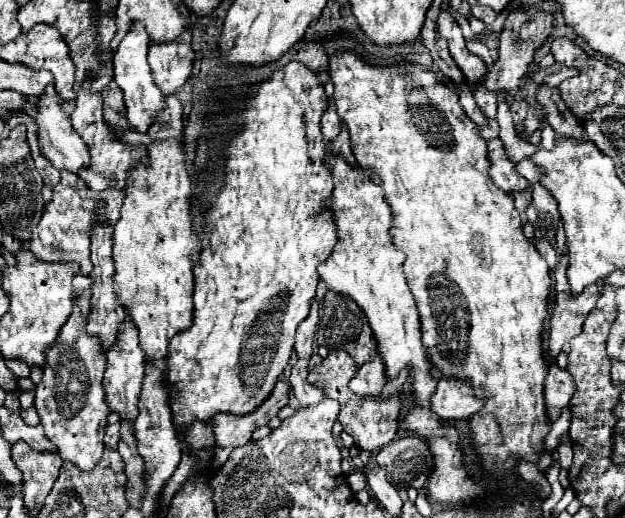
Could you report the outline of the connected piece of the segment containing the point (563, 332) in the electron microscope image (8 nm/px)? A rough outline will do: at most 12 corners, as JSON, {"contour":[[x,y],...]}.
{"contour":[[554,267],[554,311],[550,355],[582,331],[600,297],[588,285],[572,297],[566,267]]}

